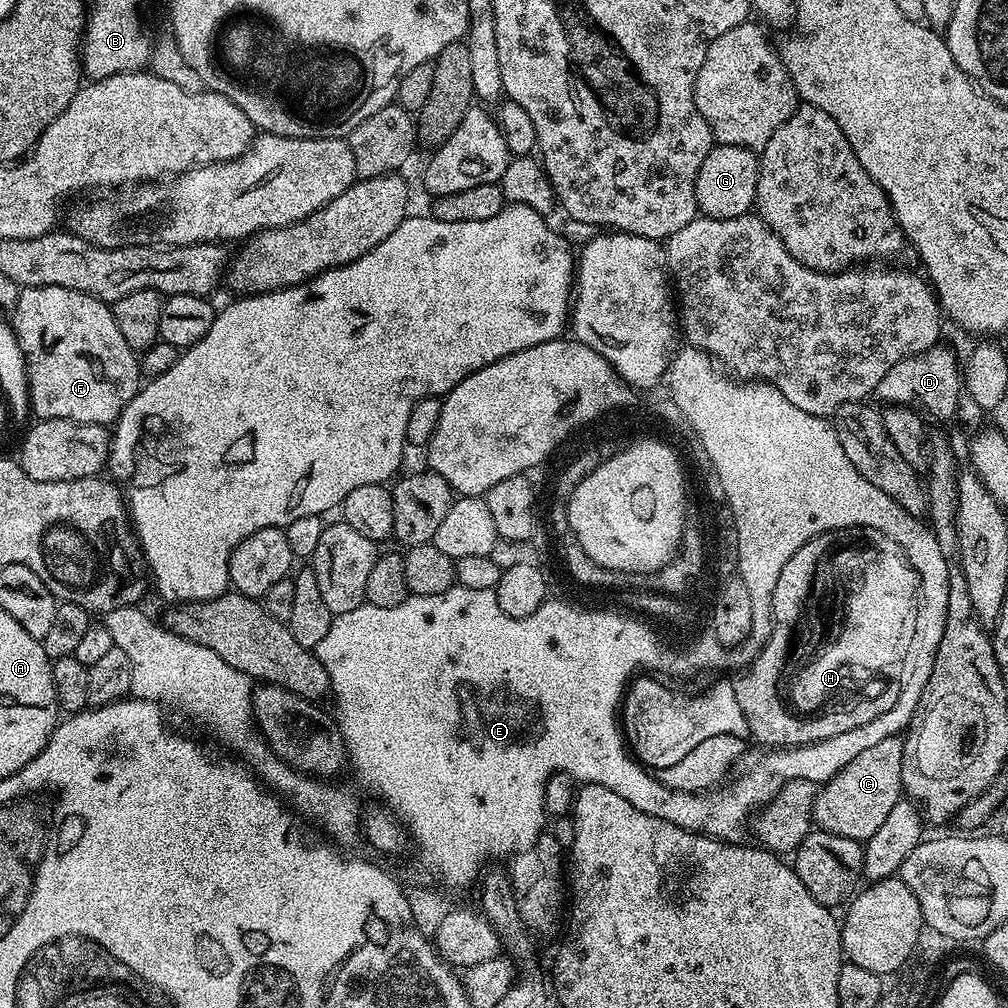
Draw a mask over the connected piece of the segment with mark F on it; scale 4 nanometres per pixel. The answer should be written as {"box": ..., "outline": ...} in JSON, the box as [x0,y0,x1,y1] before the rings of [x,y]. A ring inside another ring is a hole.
{"box":[10,286,142,425],"outline":[[[34,286],[33,288],[21,288],[18,306],[10,314],[10,323],[16,332],[20,343],[20,349],[24,355],[24,362],[28,366],[28,402],[33,417],[42,420],[69,420],[79,424],[115,425],[116,419],[122,414],[122,410],[134,398],[134,394],[142,387],[140,374],[140,362],[138,354],[122,338],[122,330],[118,330],[118,322],[114,318],[111,307],[105,301],[94,298],[90,294],[82,294],[78,290],[66,290],[66,286]]]}

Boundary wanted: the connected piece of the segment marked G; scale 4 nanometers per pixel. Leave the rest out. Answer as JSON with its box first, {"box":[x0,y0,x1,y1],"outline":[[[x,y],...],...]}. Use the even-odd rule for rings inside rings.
{"box":[694,144,760,220],"outline":[[[716,144],[706,154],[698,169],[698,178],[694,182],[696,210],[700,216],[709,216],[715,220],[738,218],[753,211],[758,190],[758,170],[760,161],[751,148]]]}

